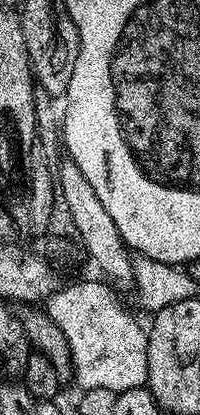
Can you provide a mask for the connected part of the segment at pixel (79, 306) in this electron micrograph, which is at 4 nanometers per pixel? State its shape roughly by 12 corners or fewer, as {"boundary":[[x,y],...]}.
{"boundary":[[105,282],[61,287],[46,313],[82,390],[143,387],[143,327]]}

